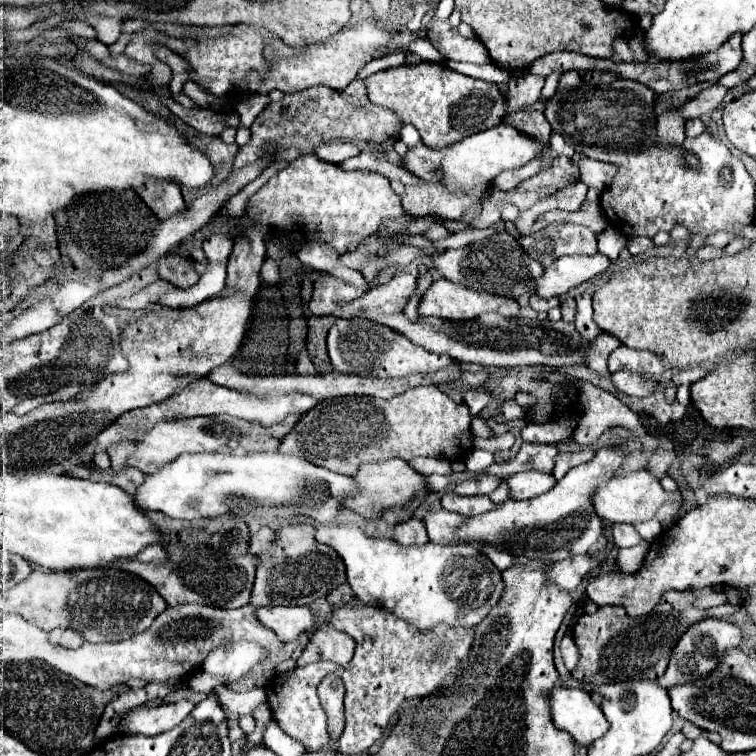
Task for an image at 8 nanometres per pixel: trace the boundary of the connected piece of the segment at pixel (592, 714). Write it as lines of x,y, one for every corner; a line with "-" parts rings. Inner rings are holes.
556,686
548,692
548,706
554,726
568,732
576,744
590,746
608,732
608,722
600,706
584,690

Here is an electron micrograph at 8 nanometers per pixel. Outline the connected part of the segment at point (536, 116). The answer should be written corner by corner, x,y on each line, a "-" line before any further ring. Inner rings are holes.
524,108
524,110
518,110
518,112
510,112
510,114
506,114
504,124
510,124
510,126
518,128
518,132
542,142
542,152
540,152
542,168
548,168
550,160
558,158
558,154
550,150
552,128
546,122
546,118
544,118
540,108

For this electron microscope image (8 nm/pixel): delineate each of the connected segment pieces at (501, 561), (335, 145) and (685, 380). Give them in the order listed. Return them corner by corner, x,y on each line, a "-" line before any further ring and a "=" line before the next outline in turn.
470,542
474,548
478,548
478,550
482,550
494,564
496,564
496,568
498,570
504,570
504,568
508,568
508,566
512,566
514,564
514,556
512,554
508,554
508,552
502,552
502,550
496,550
494,546
484,546
484,544
480,544
480,542
=
324,142
324,144
318,144
314,148
314,154
320,160
332,162
332,164
340,164
346,158
358,156
360,148
356,144
352,144
352,142
=
690,366
690,368
686,368
684,372
680,370
680,372
676,372
674,376
672,376
672,382
674,384
694,384
694,382
698,382
698,380
702,380
706,374
710,372
710,366

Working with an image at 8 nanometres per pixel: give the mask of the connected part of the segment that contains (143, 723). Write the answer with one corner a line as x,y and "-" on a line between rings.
188,700
176,704
164,704
156,708
134,708
120,724
122,734
142,734
142,736
156,736
162,734
176,724
180,724
190,712
194,704

